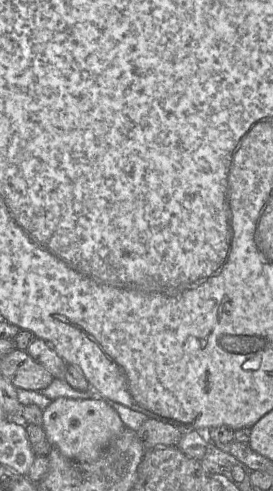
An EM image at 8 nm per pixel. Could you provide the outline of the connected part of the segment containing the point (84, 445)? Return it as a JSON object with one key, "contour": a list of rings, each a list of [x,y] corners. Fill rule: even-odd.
{"contour":[[[59,397],[52,400],[42,412],[42,427],[51,446],[56,447],[63,456],[82,463],[96,461],[125,428],[118,413],[105,401],[96,398]]]}

